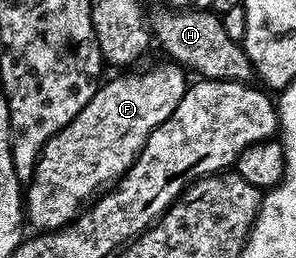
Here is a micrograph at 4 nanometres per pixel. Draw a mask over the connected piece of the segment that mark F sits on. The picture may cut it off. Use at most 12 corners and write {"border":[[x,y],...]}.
{"border":[[179,65],[112,78],[45,146],[26,222],[67,226],[178,108]]}

